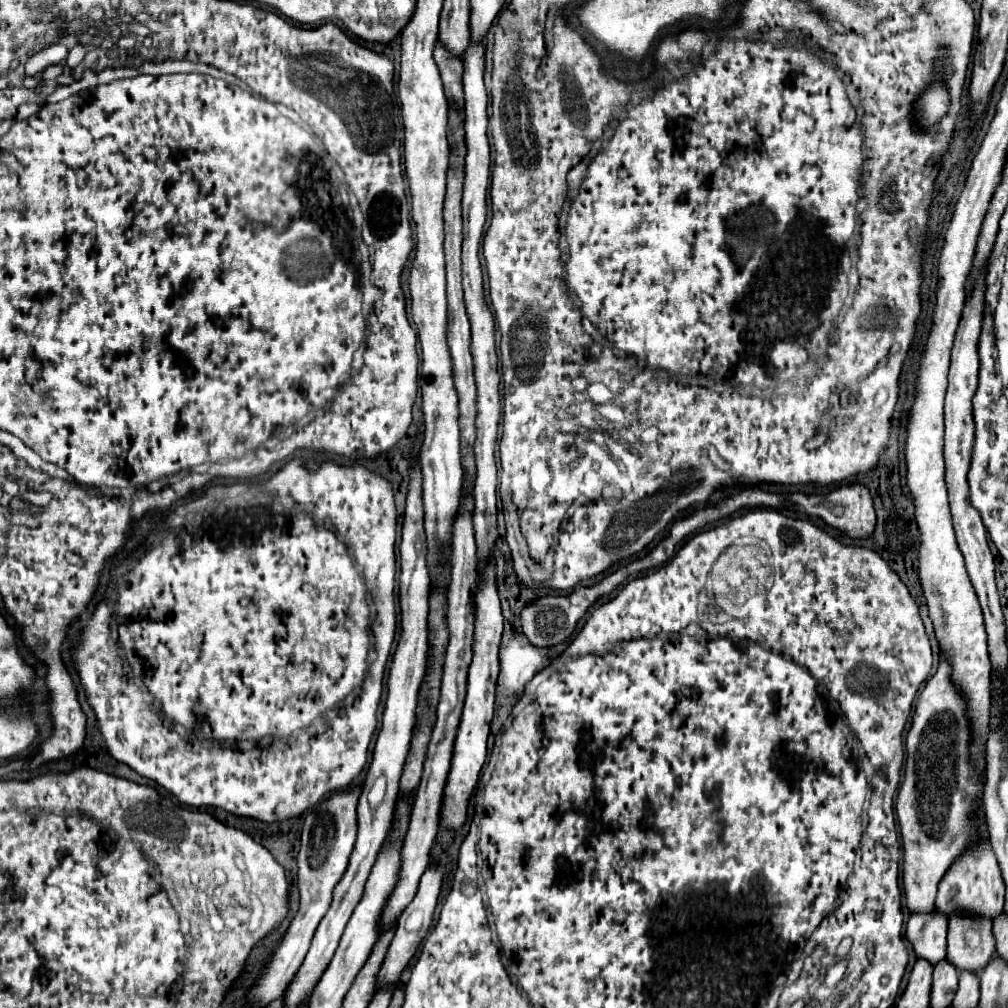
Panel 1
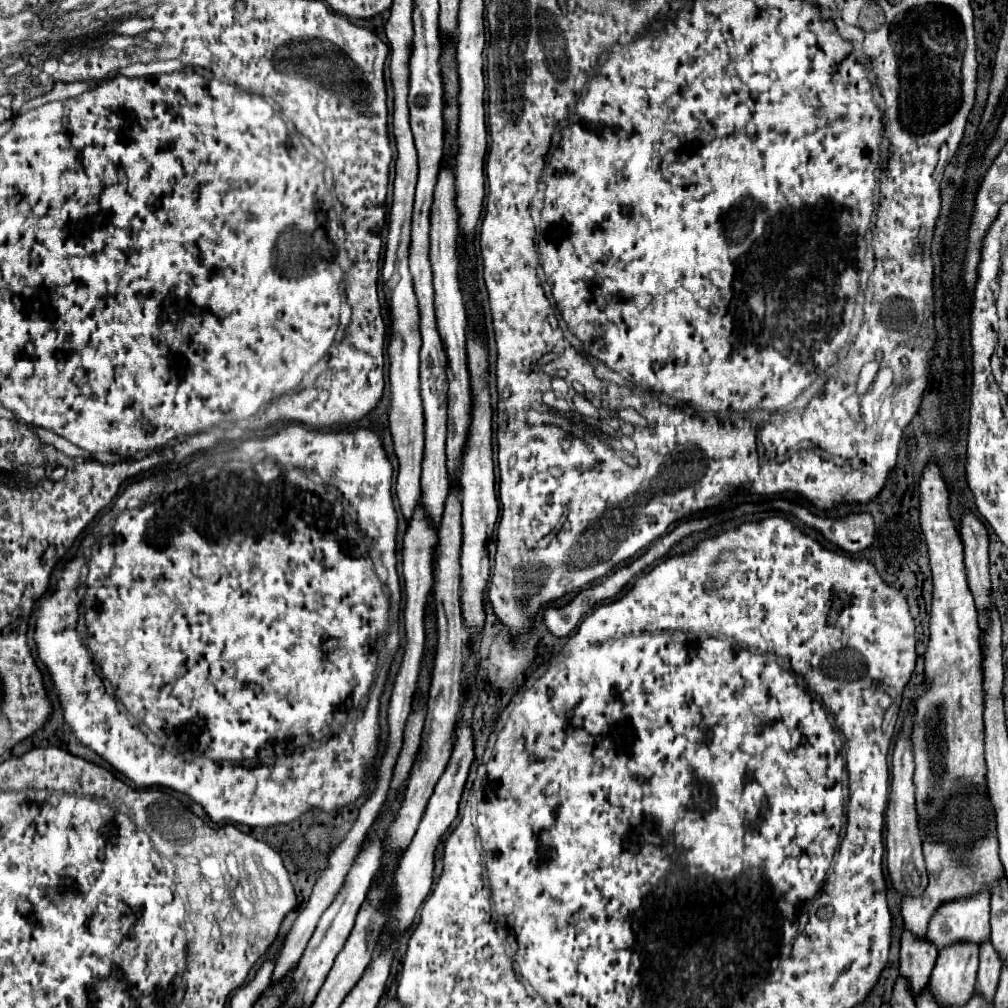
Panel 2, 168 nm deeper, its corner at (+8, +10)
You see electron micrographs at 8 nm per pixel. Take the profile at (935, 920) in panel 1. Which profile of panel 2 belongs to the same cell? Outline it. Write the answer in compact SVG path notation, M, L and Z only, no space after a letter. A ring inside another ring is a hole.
M908 933L902 935L902 949L900 949L900 977L908 981L908 987L912 995L920 995L930 979L930 973L936 963L936 949L928 945L926 941L918 943L908 937Z

